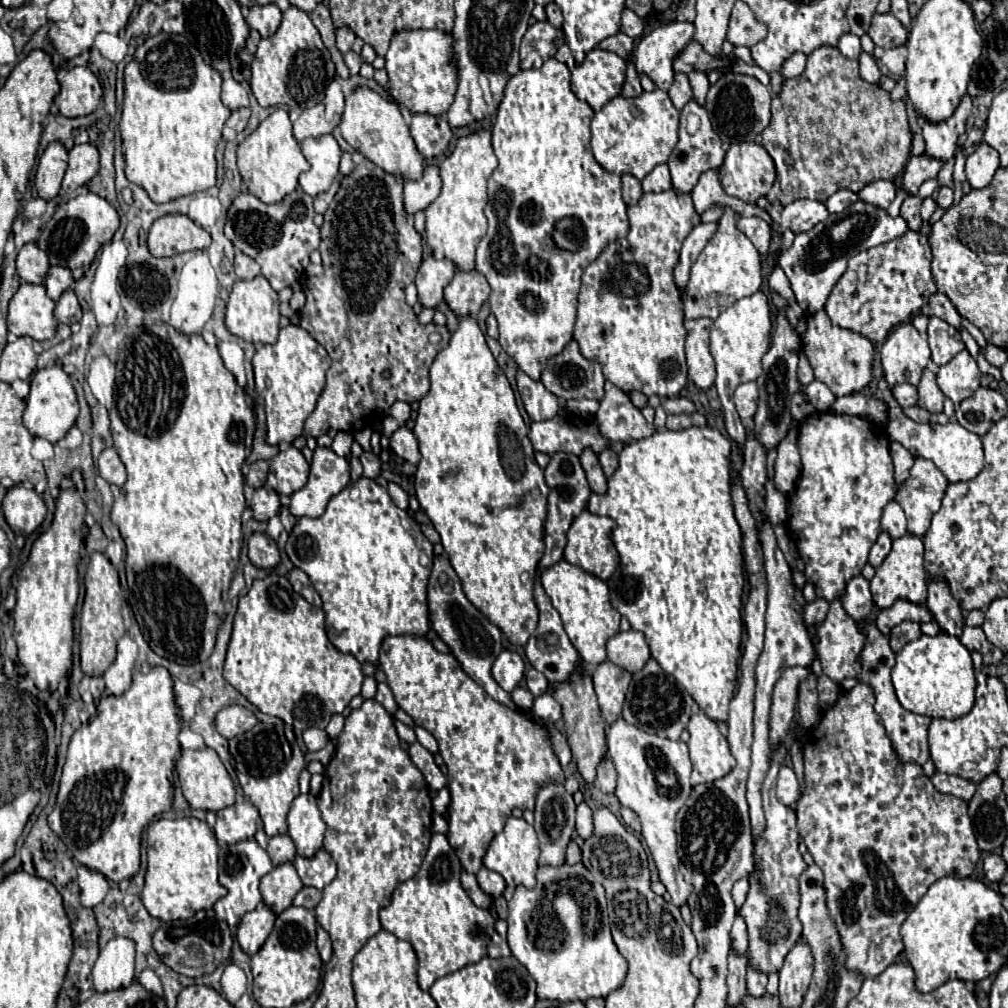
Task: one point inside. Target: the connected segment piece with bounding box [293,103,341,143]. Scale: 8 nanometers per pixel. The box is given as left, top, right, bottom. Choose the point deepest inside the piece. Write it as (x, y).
(313, 122)

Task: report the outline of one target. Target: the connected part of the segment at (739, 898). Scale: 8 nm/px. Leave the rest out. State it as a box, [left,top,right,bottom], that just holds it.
[733,879,749,907]

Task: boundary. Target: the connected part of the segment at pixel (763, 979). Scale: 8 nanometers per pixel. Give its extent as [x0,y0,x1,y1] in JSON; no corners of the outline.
[747,965,767,995]

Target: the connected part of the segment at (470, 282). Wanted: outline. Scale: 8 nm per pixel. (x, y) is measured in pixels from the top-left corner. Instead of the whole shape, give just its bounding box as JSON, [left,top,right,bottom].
[445,269,489,315]

